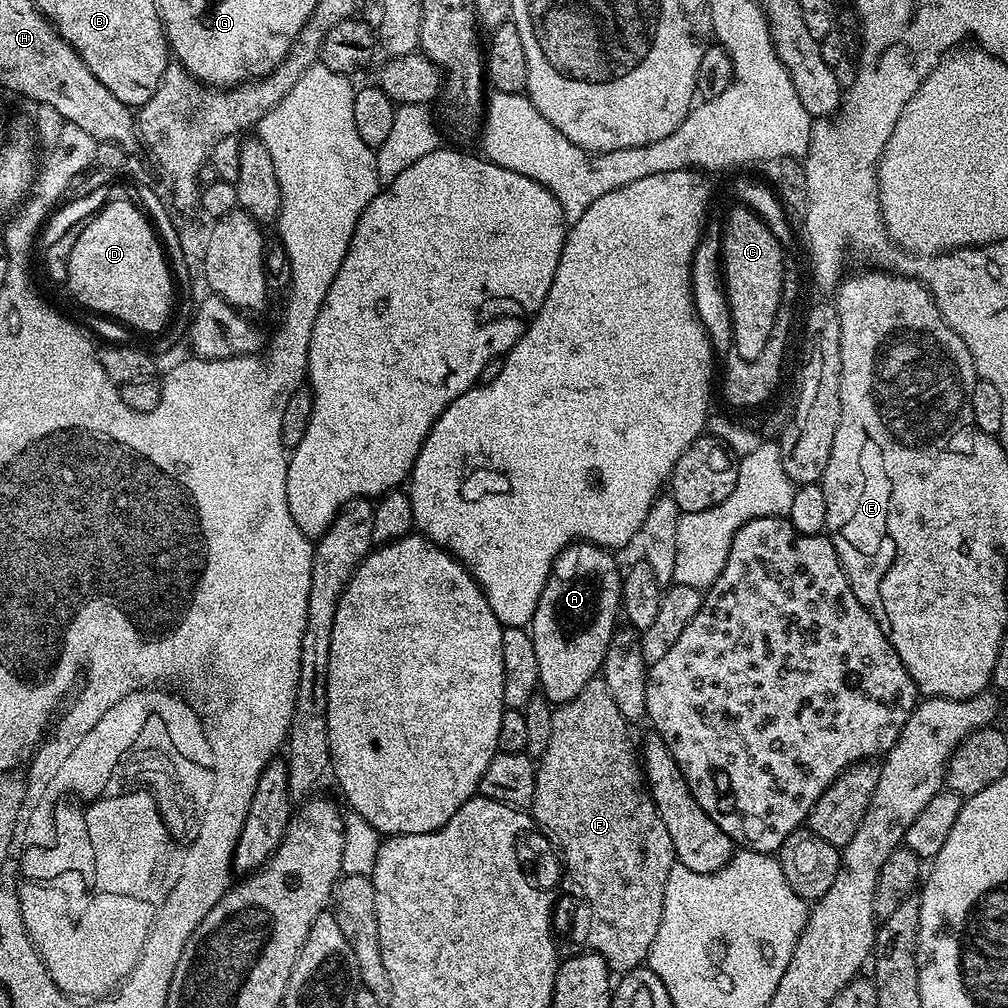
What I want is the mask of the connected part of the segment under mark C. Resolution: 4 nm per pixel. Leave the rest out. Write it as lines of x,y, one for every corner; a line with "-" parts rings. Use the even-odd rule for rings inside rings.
733,206
728,217
723,217
722,257
724,290
728,295
729,312
732,315
732,342
735,355
743,360
753,360
762,354
770,330
774,330
774,318
778,314
778,302
782,298
785,250
782,243
767,228
758,214
743,206

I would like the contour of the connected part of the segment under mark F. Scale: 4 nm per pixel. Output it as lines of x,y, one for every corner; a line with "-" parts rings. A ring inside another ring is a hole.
594,678
582,686
582,691
570,702
559,705
553,711
551,723
550,742
544,753
538,757
536,764
536,785
534,786
534,798
530,805
532,817
541,829
550,837
553,845
558,849
562,857
563,867
566,869
567,879
576,883
580,896
584,901
576,908
576,917
572,920
572,932
576,940
589,952
597,952
606,961
613,973
623,974
641,967
647,961
648,951
654,942
654,934
658,934
658,926
662,922
662,906
666,894
666,882
670,878
670,870
677,864
674,842
670,842
670,834
662,818
654,806
652,796
648,793
648,785
644,779
641,765
638,763
638,756
632,753
632,740
628,737
629,721
618,710
614,698
606,686
603,678

